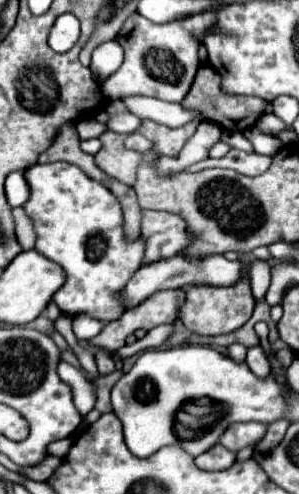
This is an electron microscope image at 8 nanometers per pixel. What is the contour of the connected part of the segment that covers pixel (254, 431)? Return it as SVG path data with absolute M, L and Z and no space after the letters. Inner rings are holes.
M237 423L231 425L223 437L221 437L221 445L227 447L229 451L237 453L245 447L257 445L267 433L267 425L257 425L257 423Z

